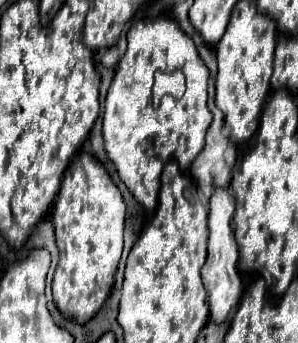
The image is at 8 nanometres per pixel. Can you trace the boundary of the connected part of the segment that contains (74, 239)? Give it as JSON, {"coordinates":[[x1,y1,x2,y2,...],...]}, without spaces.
{"coordinates":[[80,152,64,174,52,212,60,250,60,262,52,280,52,296,58,310,76,324,86,324,94,318,112,290,116,266,124,248,124,210,122,194,106,168,92,154]]}

